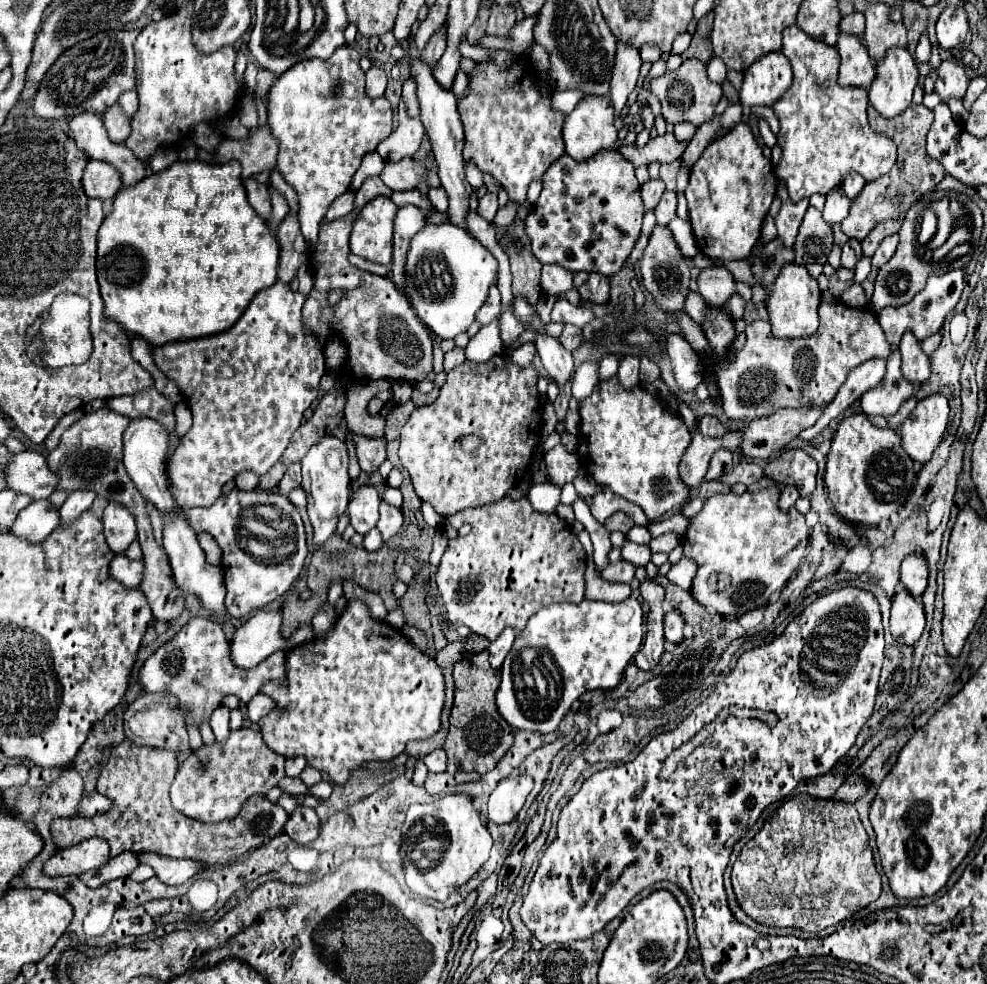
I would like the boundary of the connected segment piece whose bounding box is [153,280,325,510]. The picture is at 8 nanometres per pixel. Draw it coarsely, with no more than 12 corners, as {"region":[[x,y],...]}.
{"region":[[275,282],[221,334],[153,350],[191,402],[181,510],[285,452],[325,372]]}

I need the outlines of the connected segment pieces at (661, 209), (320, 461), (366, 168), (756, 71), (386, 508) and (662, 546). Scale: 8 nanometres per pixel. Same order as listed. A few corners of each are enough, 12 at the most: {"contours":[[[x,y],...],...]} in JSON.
{"contours":[[[665,192],[655,206],[659,224],[677,216],[675,192]],[[323,438],[305,454],[301,486],[321,546],[349,504],[347,446]],[[377,152],[361,162],[349,190],[357,192],[363,180],[379,176],[385,162]],[[783,52],[745,72],[741,106],[773,106],[793,82]],[[381,502],[377,530],[389,542],[403,526],[399,508]],[[675,532],[653,538],[649,546],[653,552],[669,554],[681,538]]]}

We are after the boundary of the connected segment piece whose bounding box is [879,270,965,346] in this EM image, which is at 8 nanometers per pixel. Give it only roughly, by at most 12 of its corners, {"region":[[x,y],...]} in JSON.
{"region":[[963,270],[929,276],[905,306],[879,314],[891,346],[935,334],[959,302]]}

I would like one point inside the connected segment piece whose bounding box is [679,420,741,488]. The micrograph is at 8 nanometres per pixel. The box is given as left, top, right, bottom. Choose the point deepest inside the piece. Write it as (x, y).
(694, 463)

